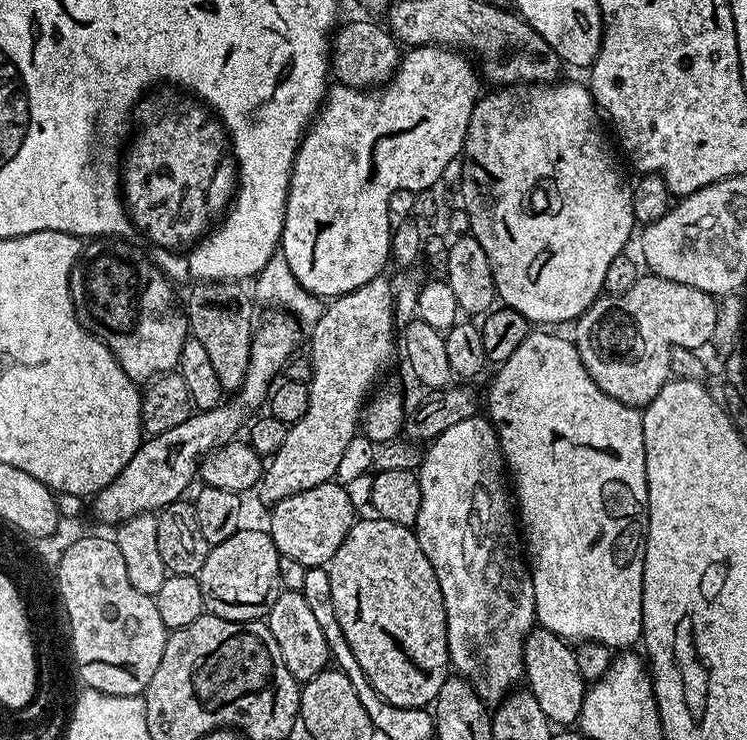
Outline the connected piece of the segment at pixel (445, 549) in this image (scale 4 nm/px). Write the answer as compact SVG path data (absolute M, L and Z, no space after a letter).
M477 414L466 418L466 422L450 426L450 430L427 445L418 475L422 506L418 510L414 531L426 558L434 566L434 574L442 590L451 667L468 680L485 702L499 702L525 679L524 640L536 624L536 603L532 573L522 555L518 520L506 483L506 465L500 452L500 439L491 420Z

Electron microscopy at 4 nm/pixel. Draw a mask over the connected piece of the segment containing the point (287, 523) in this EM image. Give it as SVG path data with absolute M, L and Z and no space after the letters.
M329 482L290 494L290 498L282 498L271 505L272 517L266 523L266 531L281 556L294 558L294 562L302 562L302 566L308 569L323 568L332 561L334 554L338 554L342 538L346 538L352 529L354 509L347 487L336 483Z

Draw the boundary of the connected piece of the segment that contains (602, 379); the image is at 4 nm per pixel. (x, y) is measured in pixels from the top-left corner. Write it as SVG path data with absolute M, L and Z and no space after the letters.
M644 274L626 294L601 294L575 321L574 343L590 378L603 392L643 410L673 375L671 348L705 347L714 334L718 314L717 297L694 290L694 286L682 286L682 282L670 282L670 278Z

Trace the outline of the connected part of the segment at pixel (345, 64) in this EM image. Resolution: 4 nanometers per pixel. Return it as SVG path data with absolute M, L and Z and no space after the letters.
M352 20L349 24L343 24L335 29L330 40L331 75L348 88L371 90L387 84L400 65L402 55L396 37L387 27L379 28L368 20Z

